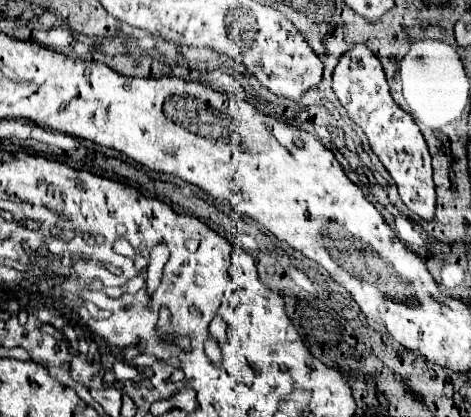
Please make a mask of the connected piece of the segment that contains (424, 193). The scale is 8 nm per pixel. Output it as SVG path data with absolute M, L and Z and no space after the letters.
M354 45L354 49L346 51L336 65L332 75L332 89L348 111L350 119L358 123L368 135L372 151L396 181L404 205L416 215L430 219L436 209L430 153L414 119L394 103L378 57L366 49L366 45Z

